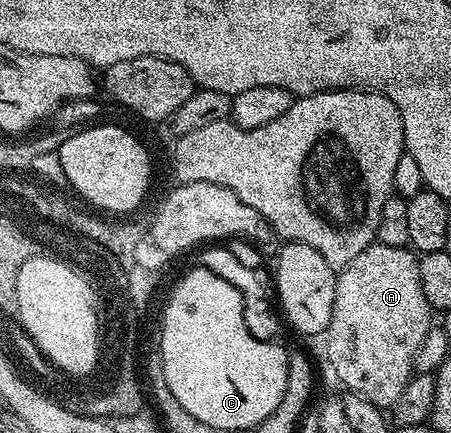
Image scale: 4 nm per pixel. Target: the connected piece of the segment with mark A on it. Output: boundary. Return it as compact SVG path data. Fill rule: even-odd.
M375 243L360 251L337 278L332 319L324 334L326 357L349 392L389 410L401 401L414 373L416 351L432 327L432 310L420 285L418 257L409 248Z

